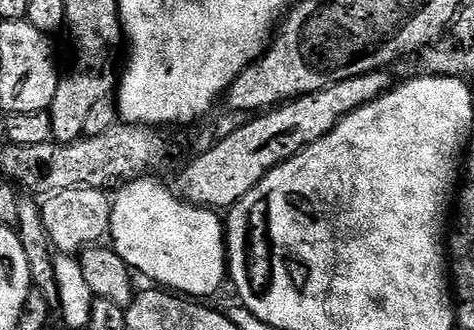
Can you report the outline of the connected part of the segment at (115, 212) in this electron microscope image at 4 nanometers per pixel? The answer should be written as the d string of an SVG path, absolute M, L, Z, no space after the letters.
M151 174L141 175L139 179L132 179L129 183L123 184L115 192L114 198L111 200L112 216L110 217L110 225L108 226L108 235L110 236L110 246L113 251L118 253L118 257L122 257L122 261L126 261L126 265L133 272L145 275L148 279L153 279L153 284L163 285L167 290L173 293L179 293L184 297L195 297L197 300L207 300L207 295L212 295L224 283L224 223L219 219L217 212L210 207L198 207L194 203L188 202L187 199L181 197L175 190L172 191L160 179L152 179Z

